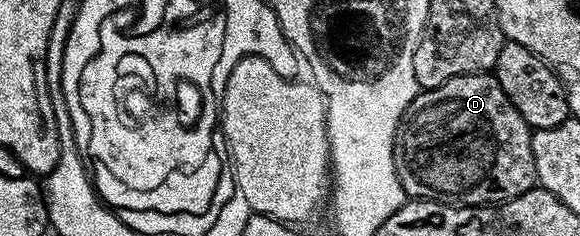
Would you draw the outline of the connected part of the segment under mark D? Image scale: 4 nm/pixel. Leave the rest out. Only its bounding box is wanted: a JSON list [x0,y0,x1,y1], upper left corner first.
[394,73,538,206]

